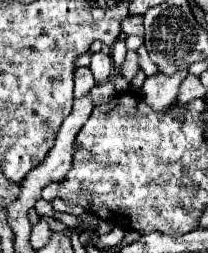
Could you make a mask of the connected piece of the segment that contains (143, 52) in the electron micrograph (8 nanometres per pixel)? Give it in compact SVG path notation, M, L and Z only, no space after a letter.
M141 47L141 49L139 49L139 67L141 67L141 71L145 71L145 75L147 75L147 77L161 73L161 71L157 69L157 65L149 59L149 55L147 55L147 49L145 49L145 47Z

